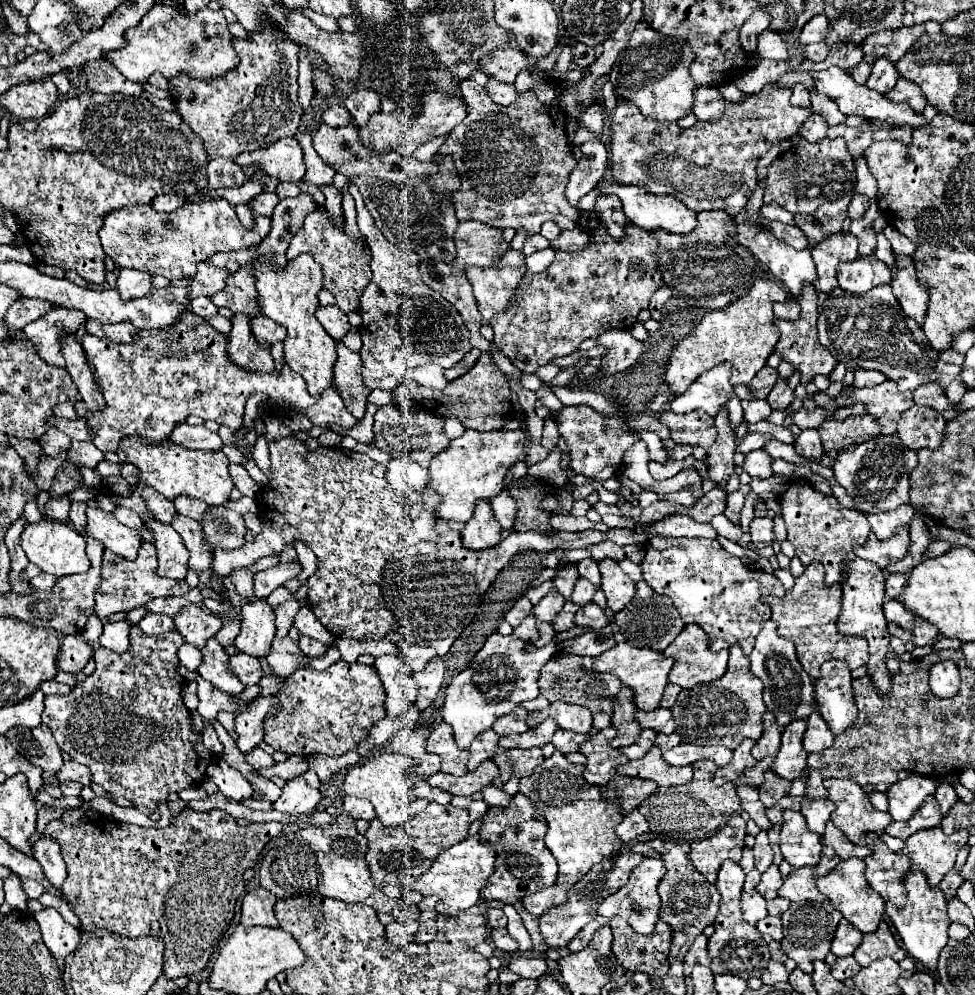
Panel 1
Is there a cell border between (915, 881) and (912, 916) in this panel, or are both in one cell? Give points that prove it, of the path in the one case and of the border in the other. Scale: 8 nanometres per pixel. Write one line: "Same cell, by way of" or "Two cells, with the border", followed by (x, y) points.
Same cell, by way of (915, 911)

